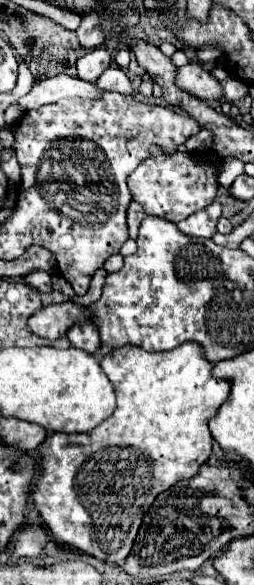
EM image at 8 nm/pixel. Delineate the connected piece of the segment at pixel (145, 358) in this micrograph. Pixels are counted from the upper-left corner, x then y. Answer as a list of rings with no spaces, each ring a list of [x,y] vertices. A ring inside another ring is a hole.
[[[193,341],[161,353],[125,345],[105,355],[101,367],[115,387],[117,409],[89,433],[51,433],[45,439],[41,445],[43,475],[33,493],[33,503],[55,543],[105,563],[117,563],[127,559],[143,515],[153,499],[175,481],[197,475],[201,463],[209,459],[213,437],[207,423],[227,399],[231,381],[213,377],[215,363],[205,359],[205,349]],[[81,499],[91,499],[91,511]]]

